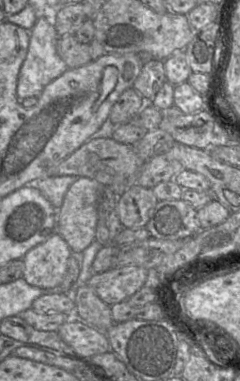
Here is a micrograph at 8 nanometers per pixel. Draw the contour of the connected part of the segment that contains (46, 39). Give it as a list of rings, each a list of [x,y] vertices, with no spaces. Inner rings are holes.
[[[37,19],[29,34],[28,52],[18,76],[16,92],[19,99],[39,97],[47,84],[68,69],[57,53],[59,36],[53,19]]]

